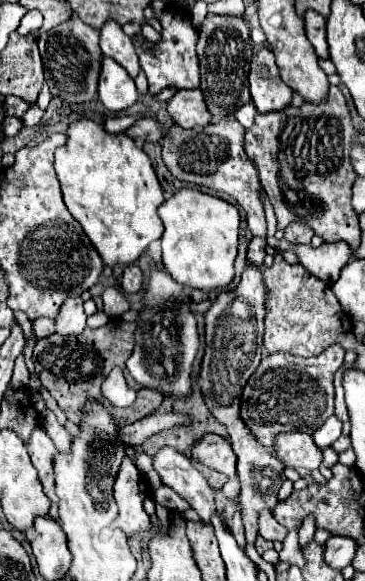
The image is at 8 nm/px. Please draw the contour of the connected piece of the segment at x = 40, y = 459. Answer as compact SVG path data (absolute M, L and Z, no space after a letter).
M38 427L38 431L32 433L30 441L28 441L28 453L32 459L32 465L38 471L38 479L42 483L42 489L46 493L46 497L56 503L58 497L54 493L54 455L58 453L52 439L46 435L46 431L42 427Z

